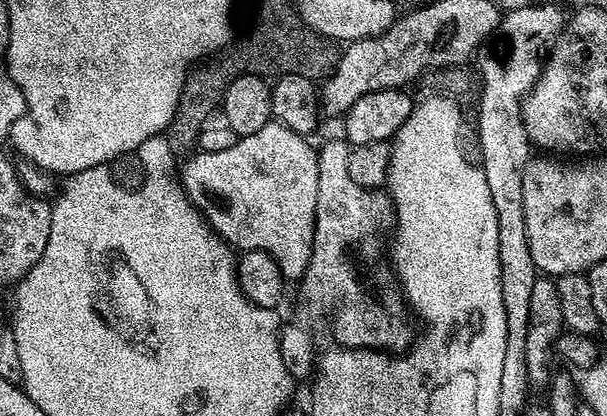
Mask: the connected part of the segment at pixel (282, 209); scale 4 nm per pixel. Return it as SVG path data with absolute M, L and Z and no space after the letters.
M270 120L266 126L259 128L259 132L240 135L237 142L231 144L231 148L190 153L190 158L182 164L179 173L179 181L185 187L190 202L205 215L213 231L238 251L267 252L289 284L296 283L305 275L313 247L313 225L319 196L319 164L317 150L309 141L306 135L287 128L281 122Z

